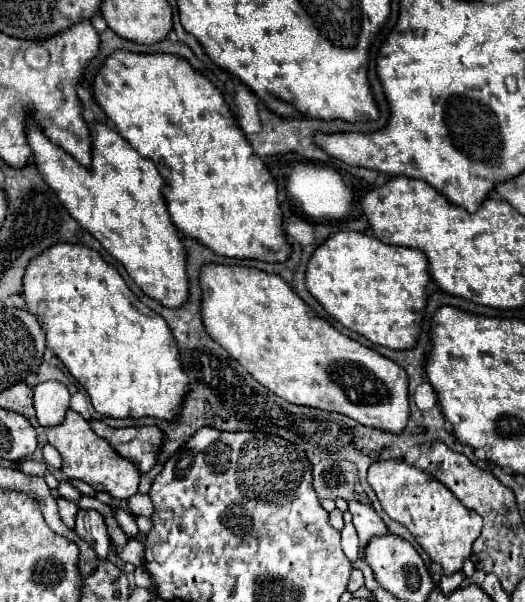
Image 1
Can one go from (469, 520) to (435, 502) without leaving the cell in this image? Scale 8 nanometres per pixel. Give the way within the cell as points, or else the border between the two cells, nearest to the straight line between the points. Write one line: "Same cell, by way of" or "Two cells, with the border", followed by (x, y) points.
Same cell, by way of (465, 521), (445, 524), (443, 516)

